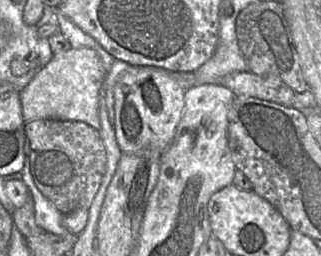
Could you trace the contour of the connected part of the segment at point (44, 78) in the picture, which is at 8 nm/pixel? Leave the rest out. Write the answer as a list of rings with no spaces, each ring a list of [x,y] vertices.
[[[71,47],[66,52],[54,54],[47,65],[20,91],[24,121],[81,121],[99,131],[99,98],[105,77],[102,60],[91,48]]]

